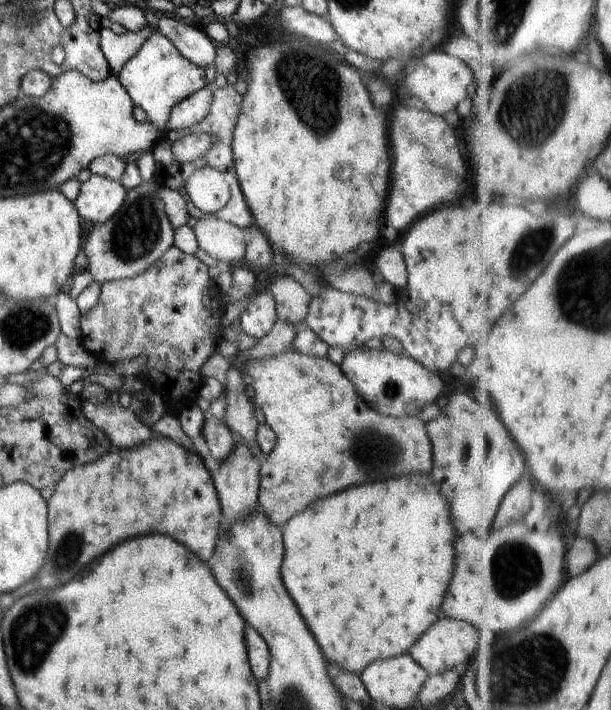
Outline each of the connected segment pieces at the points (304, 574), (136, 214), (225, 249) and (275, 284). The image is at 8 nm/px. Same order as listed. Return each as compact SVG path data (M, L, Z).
M414 474L414 476L402 476L402 478L354 486L354 488L336 492L328 498L316 500L304 512L300 511L281 527L285 546L284 560L280 568L282 584L286 592L292 596L292 600L296 602L296 606L300 608L304 622L310 626L312 634L316 636L314 640L320 642L320 648L322 648L320 652L327 663L336 662L338 666L342 666L342 670L348 670L352 674L362 674L366 666L370 666L376 660L386 660L386 658L408 654L416 640L440 618L438 612L440 612L444 594L448 590L448 584L452 580L452 572L454 572L456 532L454 532L450 510L448 510L448 500L442 496L436 484L438 483L428 474Z
M153 180L142 181L136 188L127 191L124 204L108 222L96 224L86 236L86 270L92 280L100 285L110 280L132 278L151 267L172 248L175 244L174 231L158 196L157 183Z
M215 213L206 214L200 220L197 220L193 227L198 246L204 252L210 254L216 260L226 260L232 265L239 265L244 262L246 242L244 241L244 230L239 226L234 226L221 218L216 218Z
M290 276L272 279L267 290L276 303L277 320L290 324L304 324L309 313L310 296L298 281Z

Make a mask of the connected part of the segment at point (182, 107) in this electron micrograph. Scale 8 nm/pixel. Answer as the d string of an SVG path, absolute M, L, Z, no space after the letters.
M204 86L198 92L192 93L186 100L172 107L170 120L166 124L170 130L185 130L196 126L206 118L213 99L213 87Z

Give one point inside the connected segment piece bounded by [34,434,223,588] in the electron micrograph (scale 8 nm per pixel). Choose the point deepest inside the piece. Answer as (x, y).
(159, 486)

